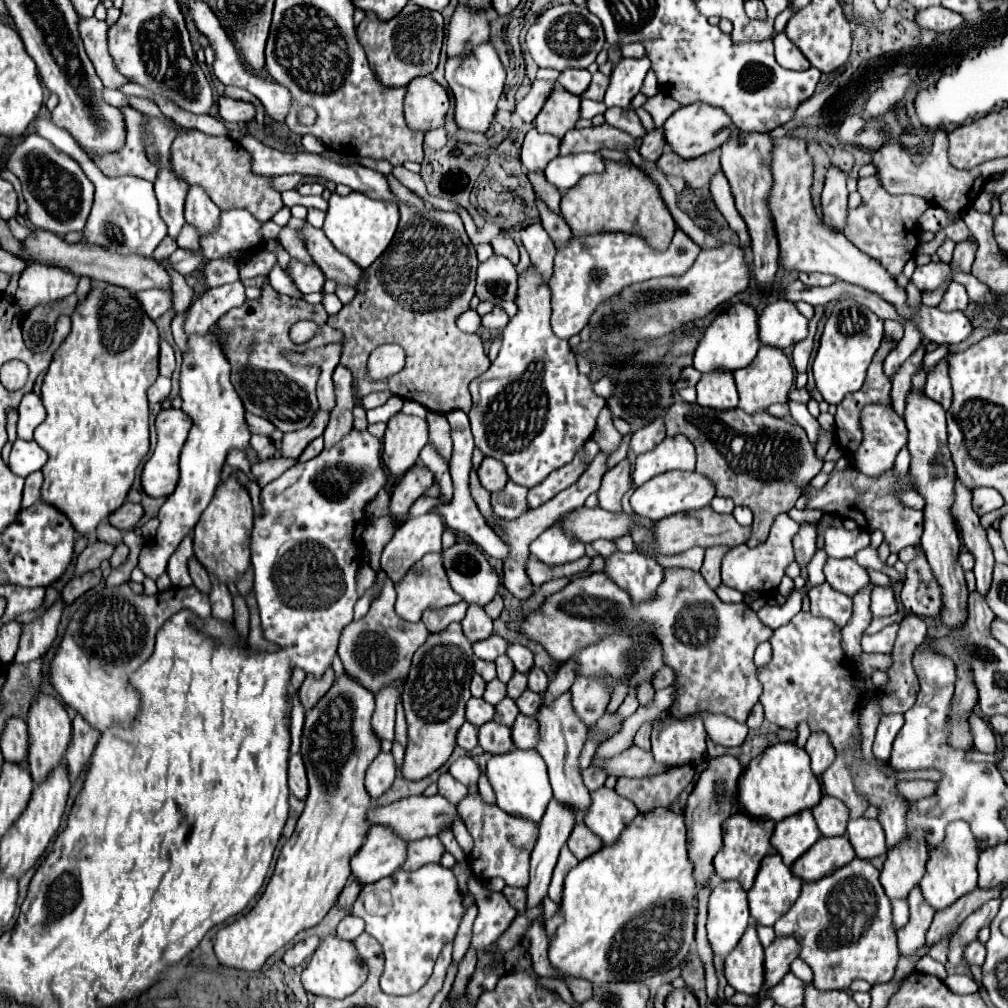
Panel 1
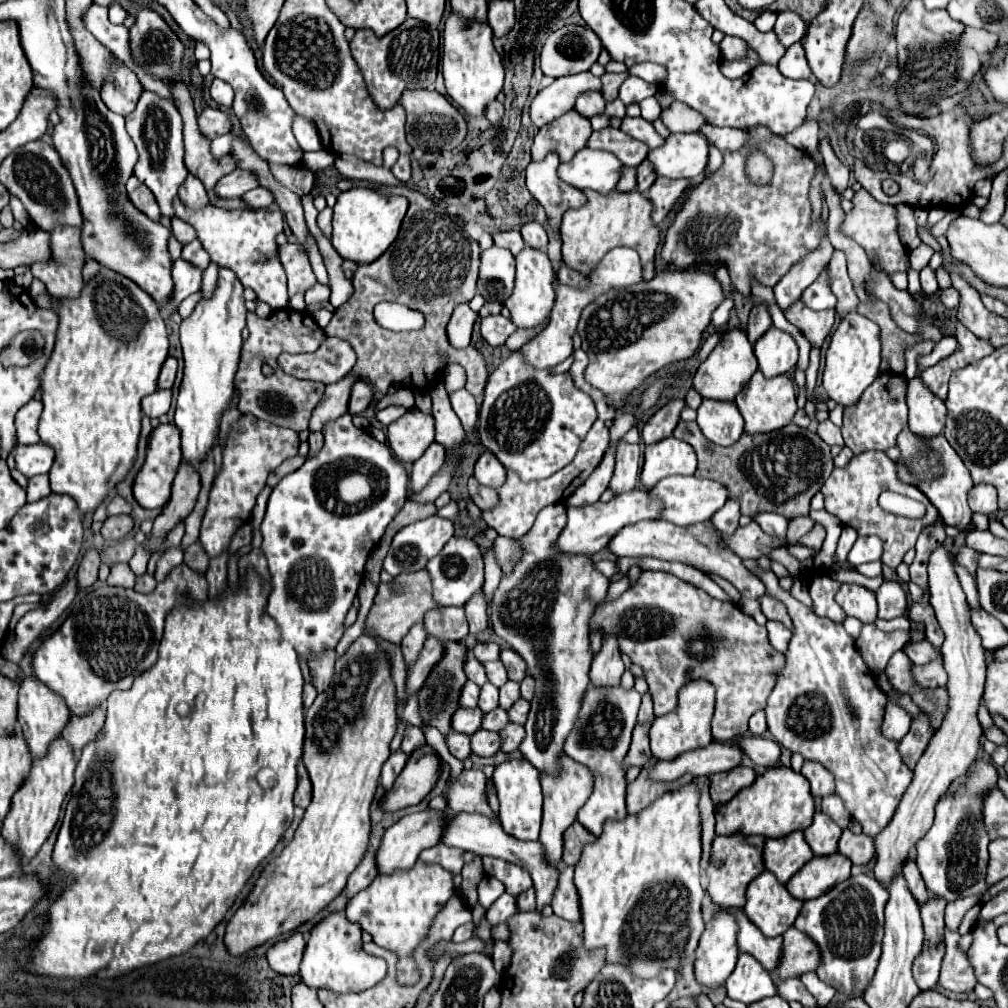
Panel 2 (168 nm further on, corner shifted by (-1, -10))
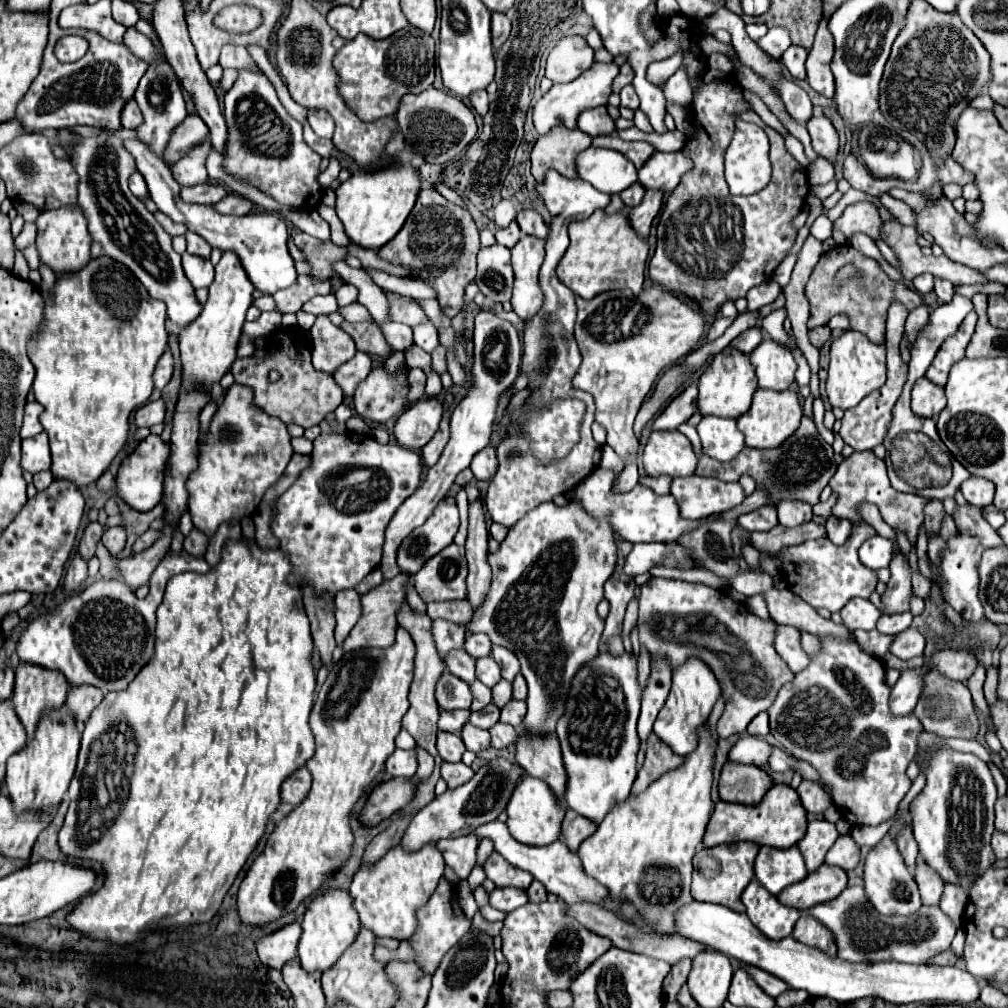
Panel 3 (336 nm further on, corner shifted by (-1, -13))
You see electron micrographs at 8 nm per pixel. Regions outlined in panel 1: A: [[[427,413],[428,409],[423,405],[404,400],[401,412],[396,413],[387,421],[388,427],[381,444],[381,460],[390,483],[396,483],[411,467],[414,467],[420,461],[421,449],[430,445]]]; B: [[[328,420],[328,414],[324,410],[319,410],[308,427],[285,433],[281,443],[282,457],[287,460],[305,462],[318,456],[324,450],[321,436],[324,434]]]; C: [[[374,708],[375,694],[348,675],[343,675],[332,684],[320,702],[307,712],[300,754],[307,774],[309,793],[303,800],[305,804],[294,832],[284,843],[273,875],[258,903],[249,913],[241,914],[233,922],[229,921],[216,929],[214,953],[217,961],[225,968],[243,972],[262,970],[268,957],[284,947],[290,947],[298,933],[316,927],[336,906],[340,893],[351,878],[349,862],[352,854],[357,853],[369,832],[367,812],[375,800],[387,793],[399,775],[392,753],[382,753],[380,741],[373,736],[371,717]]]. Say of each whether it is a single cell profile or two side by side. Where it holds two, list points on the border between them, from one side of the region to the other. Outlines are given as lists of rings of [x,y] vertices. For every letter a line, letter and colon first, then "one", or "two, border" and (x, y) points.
A: two, border (400, 412), (418, 415), (426, 420)
B: two, border (320, 437), (317, 436), (312, 440), (301, 452), (297, 460)
C: two, border (381, 752), (371, 761), (364, 774), (364, 788), (373, 801)

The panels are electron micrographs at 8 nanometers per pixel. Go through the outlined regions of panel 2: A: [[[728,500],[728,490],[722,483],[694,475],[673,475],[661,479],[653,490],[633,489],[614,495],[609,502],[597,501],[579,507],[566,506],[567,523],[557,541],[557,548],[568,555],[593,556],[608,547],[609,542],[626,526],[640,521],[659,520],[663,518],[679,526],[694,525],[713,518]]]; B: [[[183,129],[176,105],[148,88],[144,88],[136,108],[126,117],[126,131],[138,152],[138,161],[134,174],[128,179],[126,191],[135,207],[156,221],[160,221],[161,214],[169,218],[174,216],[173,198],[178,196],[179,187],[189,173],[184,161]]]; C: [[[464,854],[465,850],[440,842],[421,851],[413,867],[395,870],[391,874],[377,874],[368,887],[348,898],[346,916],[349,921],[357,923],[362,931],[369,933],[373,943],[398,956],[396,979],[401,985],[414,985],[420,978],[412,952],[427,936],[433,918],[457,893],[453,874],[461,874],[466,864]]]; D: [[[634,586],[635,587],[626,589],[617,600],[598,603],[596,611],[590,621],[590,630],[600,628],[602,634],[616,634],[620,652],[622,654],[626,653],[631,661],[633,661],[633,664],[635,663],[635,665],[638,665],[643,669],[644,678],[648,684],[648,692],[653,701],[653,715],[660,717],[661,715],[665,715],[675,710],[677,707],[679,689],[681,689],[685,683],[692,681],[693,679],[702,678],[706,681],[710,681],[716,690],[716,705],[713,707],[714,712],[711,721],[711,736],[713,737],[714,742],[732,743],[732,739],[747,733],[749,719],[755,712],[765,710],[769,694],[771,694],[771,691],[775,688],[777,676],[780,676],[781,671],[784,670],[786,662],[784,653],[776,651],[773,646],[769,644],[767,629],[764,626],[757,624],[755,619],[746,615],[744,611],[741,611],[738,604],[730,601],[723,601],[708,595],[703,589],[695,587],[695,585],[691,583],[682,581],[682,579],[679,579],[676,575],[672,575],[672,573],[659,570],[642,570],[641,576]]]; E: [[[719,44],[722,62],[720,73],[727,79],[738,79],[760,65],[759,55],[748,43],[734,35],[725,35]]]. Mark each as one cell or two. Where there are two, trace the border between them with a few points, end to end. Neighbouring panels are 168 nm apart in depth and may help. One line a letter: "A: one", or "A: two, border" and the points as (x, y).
A: two, border (650, 490), (649, 492), (661, 502), (663, 508), (661, 511), (662, 517)
B: two, border (133, 174), (150, 190), (158, 209), (162, 213)
C: two, border (418, 860), (436, 862), (452, 874)
D: one
E: two, border (748, 47), (740, 58), (722, 60)

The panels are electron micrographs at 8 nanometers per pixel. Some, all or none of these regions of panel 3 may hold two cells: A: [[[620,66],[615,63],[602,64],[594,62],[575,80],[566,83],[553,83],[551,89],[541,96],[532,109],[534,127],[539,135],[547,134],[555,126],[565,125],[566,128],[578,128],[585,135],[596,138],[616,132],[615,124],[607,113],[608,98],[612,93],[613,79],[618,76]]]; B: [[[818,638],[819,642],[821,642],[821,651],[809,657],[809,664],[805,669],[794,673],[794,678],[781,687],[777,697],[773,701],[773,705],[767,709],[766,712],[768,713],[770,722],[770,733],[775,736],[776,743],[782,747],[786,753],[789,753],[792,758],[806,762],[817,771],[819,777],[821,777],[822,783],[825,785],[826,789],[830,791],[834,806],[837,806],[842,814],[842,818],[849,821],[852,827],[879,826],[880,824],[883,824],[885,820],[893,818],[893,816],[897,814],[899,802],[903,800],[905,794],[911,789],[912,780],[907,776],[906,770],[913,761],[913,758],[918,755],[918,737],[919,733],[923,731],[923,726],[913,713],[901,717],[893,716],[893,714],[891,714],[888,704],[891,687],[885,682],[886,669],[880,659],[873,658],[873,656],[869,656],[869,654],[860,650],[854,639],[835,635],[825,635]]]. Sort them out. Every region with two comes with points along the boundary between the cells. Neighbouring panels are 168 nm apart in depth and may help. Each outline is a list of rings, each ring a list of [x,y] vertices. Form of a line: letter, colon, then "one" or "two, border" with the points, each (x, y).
A: two, border (605, 105), (601, 104), (585, 108), (576, 118), (576, 125), (578, 127)
B: one

